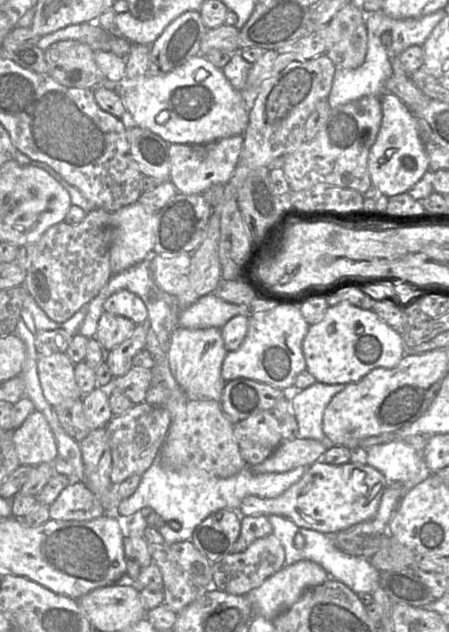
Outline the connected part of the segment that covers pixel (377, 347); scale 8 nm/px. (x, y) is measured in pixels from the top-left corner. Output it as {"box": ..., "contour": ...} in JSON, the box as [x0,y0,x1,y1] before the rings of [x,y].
{"box":[302,301,405,384],"contour":[[[347,301],[329,306],[323,320],[309,326],[302,343],[306,370],[325,384],[357,382],[371,370],[395,367],[405,355],[403,336],[372,310],[364,310]]]}

